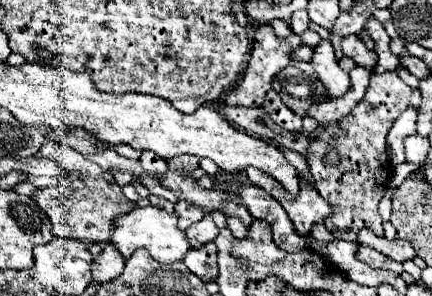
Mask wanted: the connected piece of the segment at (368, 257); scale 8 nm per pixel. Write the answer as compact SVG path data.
M364 245L358 247L358 259L364 261L366 265L374 267L374 269L390 269L390 271L394 271L394 273L398 273L398 275L404 271L404 269L402 269L402 263L390 261L388 257L382 257L378 251L374 251L374 249L370 249L370 247L364 247Z

